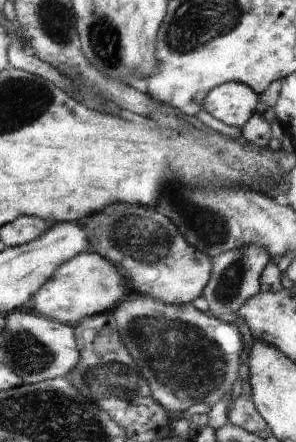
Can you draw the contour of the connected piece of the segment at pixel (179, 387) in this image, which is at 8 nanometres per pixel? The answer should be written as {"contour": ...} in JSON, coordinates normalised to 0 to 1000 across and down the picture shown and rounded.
{"contour":[[[449,658],[378,704],[405,765],[500,862],[514,900],[581,937],[608,941],[676,910],[723,919],[828,842],[811,826],[824,774],[804,740],[696,713],[645,686],[561,688]]]}

